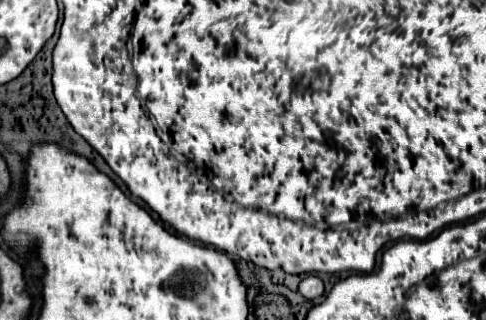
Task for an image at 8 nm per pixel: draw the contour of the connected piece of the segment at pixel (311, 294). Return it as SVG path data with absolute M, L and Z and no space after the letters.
M311 275L311 277L305 277L301 283L299 283L299 291L301 291L301 295L305 297L305 299L317 299L317 297L321 297L323 295L323 281L319 279L319 277L315 277L315 275Z

